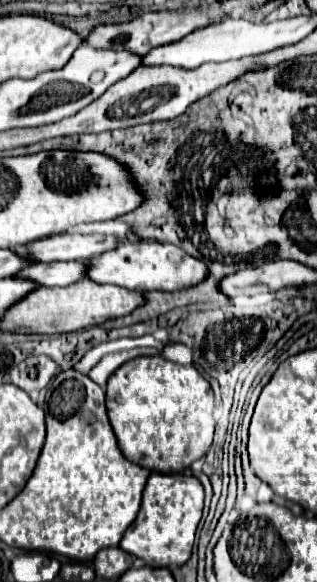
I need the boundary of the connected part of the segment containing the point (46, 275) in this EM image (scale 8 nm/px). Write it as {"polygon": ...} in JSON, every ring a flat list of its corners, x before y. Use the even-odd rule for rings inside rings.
{"polygon":[[50,262,28,266,16,278,38,282,38,286,68,286,84,278,84,262]]}

